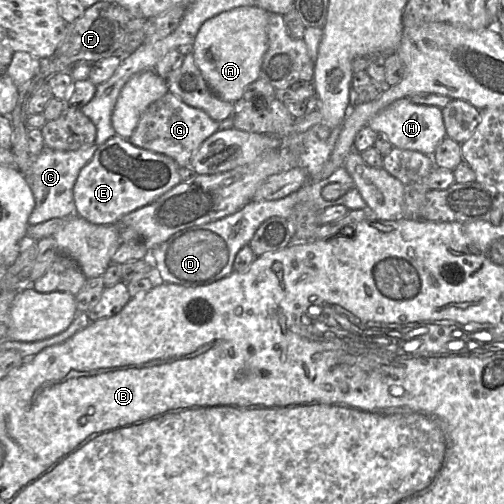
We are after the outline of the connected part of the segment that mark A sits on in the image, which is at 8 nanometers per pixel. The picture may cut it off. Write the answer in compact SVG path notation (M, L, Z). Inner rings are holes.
M243 6L206 20L197 32L192 54L202 77L220 99L239 104L248 85L259 79L268 48L269 12L258 6Z

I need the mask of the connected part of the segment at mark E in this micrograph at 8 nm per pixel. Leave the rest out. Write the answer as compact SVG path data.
M117 135L99 146L92 159L81 169L73 187L75 214L95 225L118 224L122 217L146 206L181 183L180 167L170 157L131 144Z

